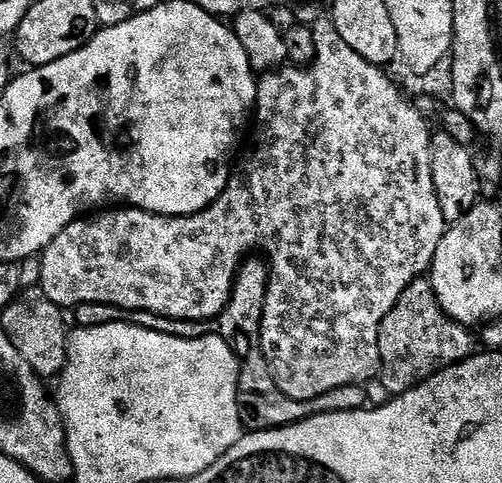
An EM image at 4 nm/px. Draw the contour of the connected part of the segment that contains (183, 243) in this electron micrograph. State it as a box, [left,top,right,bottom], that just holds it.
[40,17,448,401]

